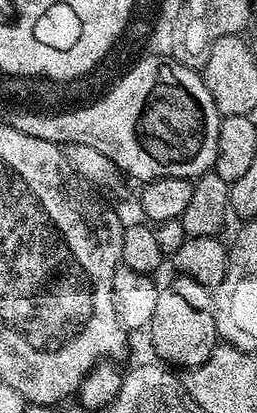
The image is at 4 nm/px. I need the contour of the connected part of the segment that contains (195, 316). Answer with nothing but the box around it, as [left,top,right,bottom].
[149,274,217,369]

